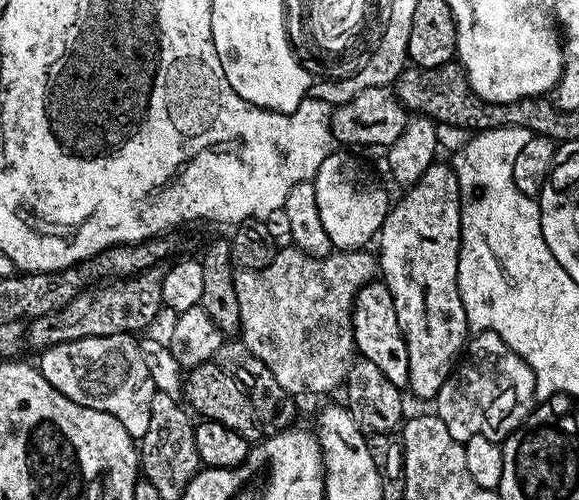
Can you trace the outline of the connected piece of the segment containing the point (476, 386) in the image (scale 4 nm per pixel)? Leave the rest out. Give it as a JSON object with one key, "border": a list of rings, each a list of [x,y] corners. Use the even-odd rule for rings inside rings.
{"border":[[[477,331],[467,340],[462,358],[452,368],[442,389],[438,389],[434,414],[459,443],[479,435],[503,441],[520,428],[536,402],[536,382],[530,365],[498,333]]]}

